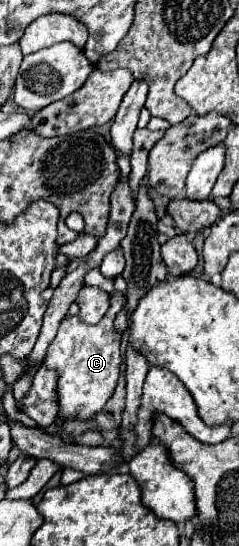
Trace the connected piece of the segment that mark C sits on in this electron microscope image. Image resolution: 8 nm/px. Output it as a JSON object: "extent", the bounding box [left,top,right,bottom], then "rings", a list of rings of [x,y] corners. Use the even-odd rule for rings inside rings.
{"extent":[45,291,125,419],"rings":[[[121,291],[111,293],[111,307],[97,325],[83,323],[79,315],[67,315],[57,331],[57,337],[47,349],[45,365],[59,371],[59,413],[67,419],[89,419],[103,409],[103,403],[113,395],[121,367],[121,333],[115,329],[115,317],[125,307]]]}

